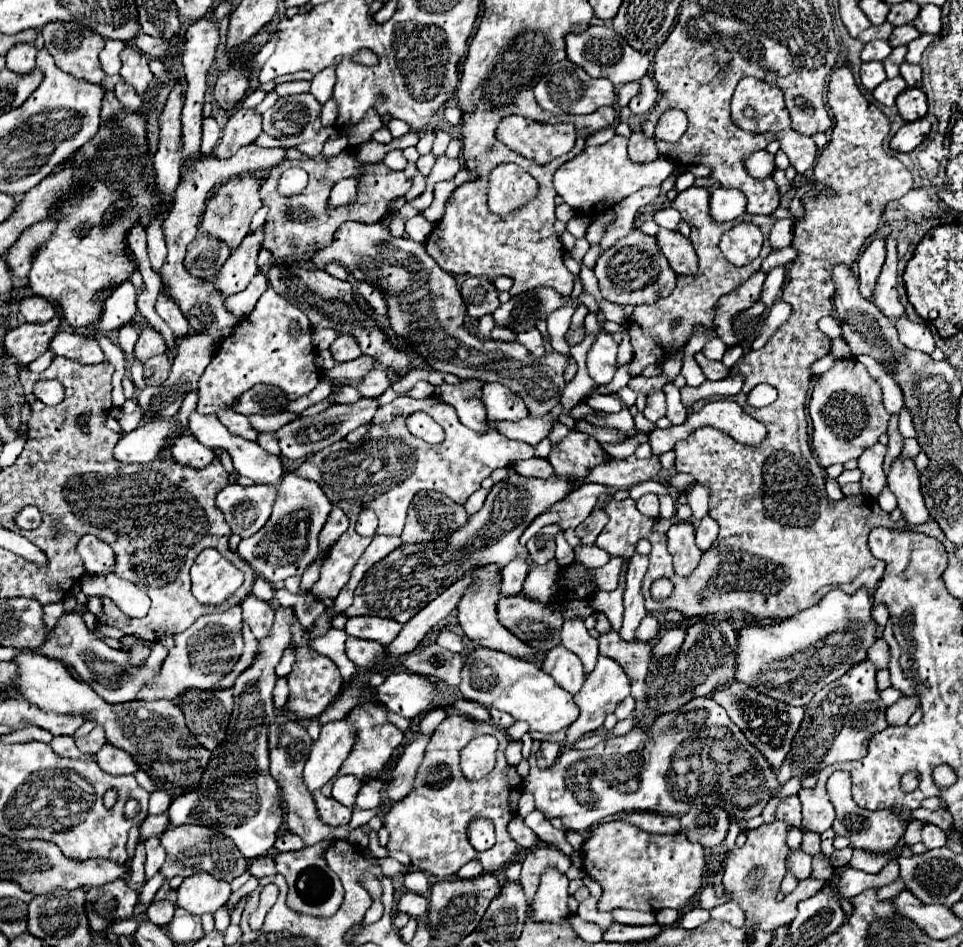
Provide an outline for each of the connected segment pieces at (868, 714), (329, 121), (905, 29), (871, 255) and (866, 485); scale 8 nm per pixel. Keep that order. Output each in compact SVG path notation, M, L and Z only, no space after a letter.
M863 661L847 675L839 677L831 685L823 687L815 699L805 707L805 719L793 739L791 751L785 757L781 769L777 771L779 787L775 793L791 779L791 777L807 777L817 775L823 767L839 763L839 761L857 761L865 757L869 739L887 727L885 721L885 703L879 697L875 685L875 665L871 661Z
M329 99L329 101L323 105L321 121L323 121L323 125L333 125L335 119L337 119L337 103L335 103L335 99Z
M901 25L901 27L895 27L891 37L889 37L889 45L891 47L899 47L899 45L907 45L911 43L913 39L917 39L921 33L917 33L917 29L913 25Z
M877 237L863 251L863 255L859 257L859 263L857 263L857 269L859 269L859 293L865 299L873 297L873 289L877 285L877 275L881 273L883 263L885 263L885 239Z
M873 445L858 458L858 468L861 469L861 493L877 499L877 495L887 485L887 475L883 471L883 457L887 447L885 445Z

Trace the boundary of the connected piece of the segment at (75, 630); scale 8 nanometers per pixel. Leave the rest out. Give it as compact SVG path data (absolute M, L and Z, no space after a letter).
M77 611L63 613L57 619L57 623L51 629L45 645L41 649L37 649L37 653L45 655L45 657L51 657L51 659L61 659L65 665L75 669L79 679L89 683L93 687L93 691L97 691L97 695L103 697L111 705L133 701L135 693L145 683L143 667L133 667L129 663L129 653L127 651L115 651L109 645L105 645L99 637L95 637L95 633L91 633L87 629L81 613L77 613Z

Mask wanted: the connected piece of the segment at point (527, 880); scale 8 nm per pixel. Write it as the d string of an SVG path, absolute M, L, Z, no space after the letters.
M535 847L531 853L527 853L521 869L521 885L525 889L525 895L529 901L533 901L535 891L539 887L539 877L545 867L555 867L561 873L565 873L571 865L571 859L565 853L559 853L555 847Z

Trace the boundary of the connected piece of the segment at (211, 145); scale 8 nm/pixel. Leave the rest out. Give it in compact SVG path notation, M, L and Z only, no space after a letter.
M213 117L203 119L203 145L201 145L201 151L209 155L209 151L213 151L217 147L219 139L221 139L221 129L219 129L217 121Z

